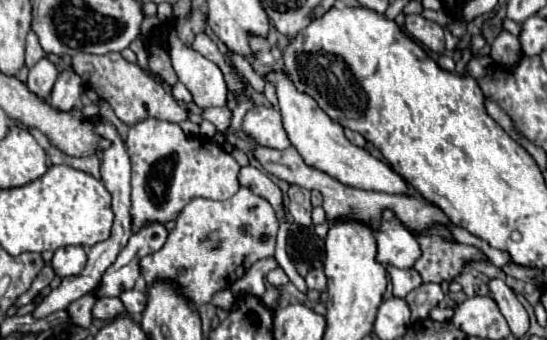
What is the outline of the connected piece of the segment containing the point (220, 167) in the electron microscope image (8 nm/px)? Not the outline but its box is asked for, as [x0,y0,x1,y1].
[126,118,238,232]

